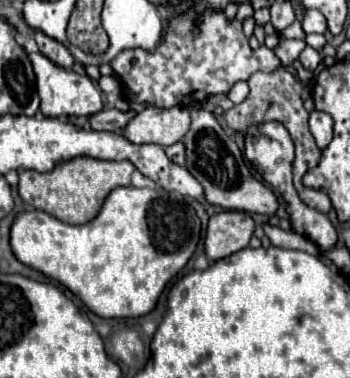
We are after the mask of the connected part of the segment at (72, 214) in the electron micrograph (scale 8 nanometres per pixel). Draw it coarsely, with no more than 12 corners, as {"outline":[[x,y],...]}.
{"outline":[[80,156],[46,174],[20,170],[20,198],[86,224],[134,164]]}

